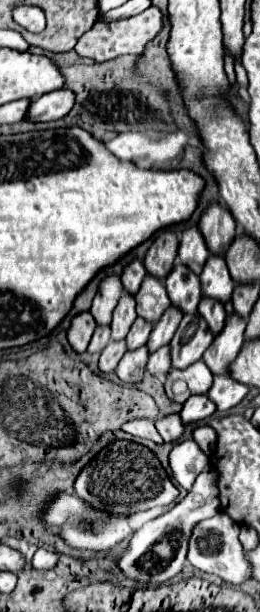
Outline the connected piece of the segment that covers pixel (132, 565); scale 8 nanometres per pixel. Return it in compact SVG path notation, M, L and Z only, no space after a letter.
M208 465L206 471L202 471L196 477L192 489L186 493L186 497L180 503L176 503L168 513L146 523L140 531L132 535L128 549L124 555L118 557L116 567L122 571L126 579L132 579L132 581L140 581L140 583L170 581L182 571L182 563L186 559L186 543L194 523L206 517L214 517L218 511L220 511L218 487L214 487L214 471L210 471L210 465Z

